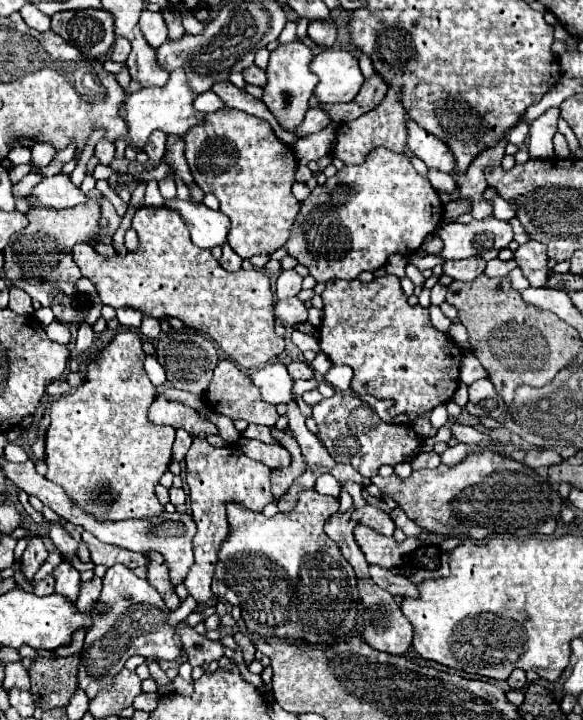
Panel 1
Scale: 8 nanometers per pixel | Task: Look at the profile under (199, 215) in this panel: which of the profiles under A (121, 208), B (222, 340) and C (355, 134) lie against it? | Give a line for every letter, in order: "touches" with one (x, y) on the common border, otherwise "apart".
A: apart
B: touches (187, 227)
C: apart

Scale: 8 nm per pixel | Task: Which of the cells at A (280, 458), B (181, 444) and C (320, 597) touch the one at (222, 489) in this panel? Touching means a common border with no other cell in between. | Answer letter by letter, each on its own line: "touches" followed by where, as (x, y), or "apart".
A: touches (253, 458)
B: touches (190, 445)
C: touches (228, 534)

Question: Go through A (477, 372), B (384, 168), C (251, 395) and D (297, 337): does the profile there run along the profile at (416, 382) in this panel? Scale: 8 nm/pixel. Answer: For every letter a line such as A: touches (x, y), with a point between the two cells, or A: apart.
A: touches (459, 367)
B: touches (341, 279)
C: apart
D: touches (318, 340)

